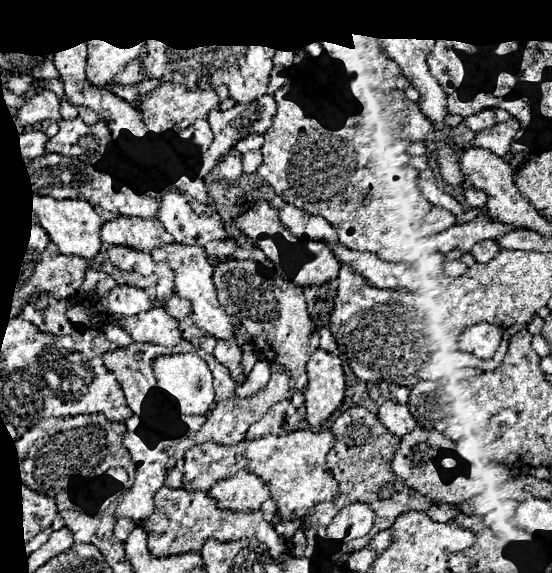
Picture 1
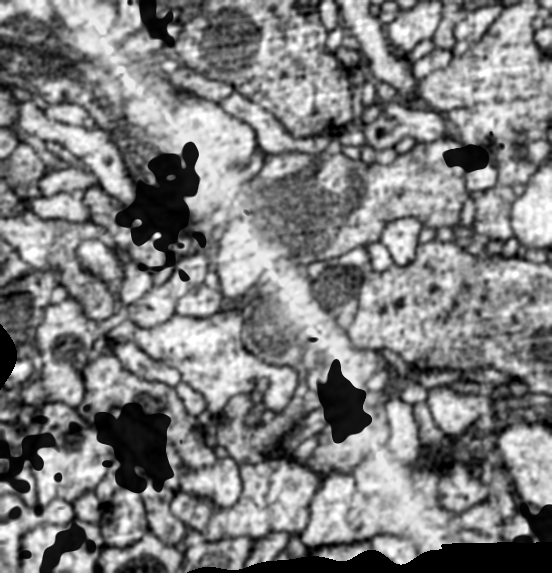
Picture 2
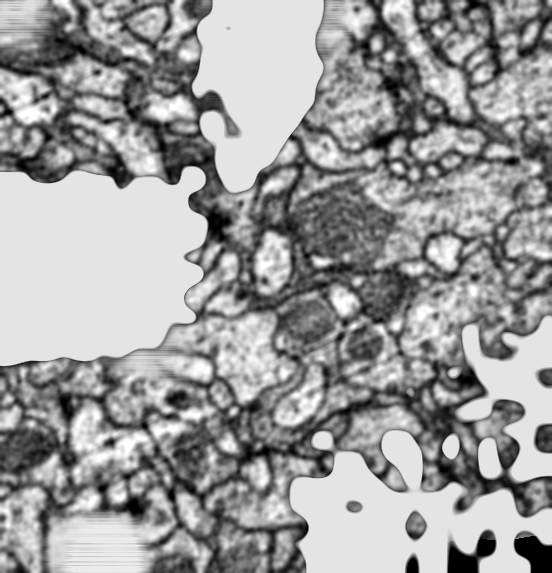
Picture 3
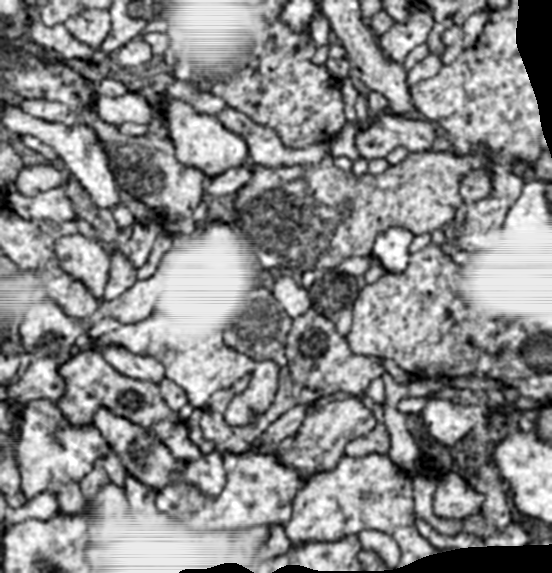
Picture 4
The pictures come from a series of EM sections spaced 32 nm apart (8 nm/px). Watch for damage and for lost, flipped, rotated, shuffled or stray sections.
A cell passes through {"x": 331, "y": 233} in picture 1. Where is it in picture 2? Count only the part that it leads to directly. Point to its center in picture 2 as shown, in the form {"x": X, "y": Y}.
{"x": 210, "y": 90}

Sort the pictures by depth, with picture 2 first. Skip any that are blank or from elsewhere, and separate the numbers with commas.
2, 4, 3, 1

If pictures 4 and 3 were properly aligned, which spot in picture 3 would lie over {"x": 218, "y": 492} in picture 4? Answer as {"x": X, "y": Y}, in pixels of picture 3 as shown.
{"x": 264, "y": 492}

